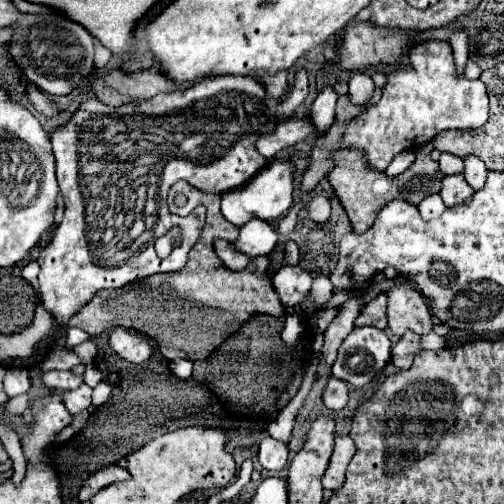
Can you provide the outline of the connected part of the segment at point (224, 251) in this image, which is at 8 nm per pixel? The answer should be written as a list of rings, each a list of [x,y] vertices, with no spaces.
[[[216,240],[216,252],[230,270],[244,270],[250,264],[250,258],[246,254],[242,254],[236,246],[224,240]]]

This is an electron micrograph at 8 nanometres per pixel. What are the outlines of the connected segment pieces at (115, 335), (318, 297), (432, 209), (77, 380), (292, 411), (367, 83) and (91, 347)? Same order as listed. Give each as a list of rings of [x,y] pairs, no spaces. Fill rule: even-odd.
[[[116,328],[110,334],[110,346],[114,352],[118,352],[124,360],[132,364],[142,364],[152,356],[152,344],[146,336],[140,336],[138,332]]]
[[[319,276],[313,280],[309,296],[318,304],[327,302],[332,295],[333,285],[329,277]]]
[[[434,194],[430,198],[424,198],[418,204],[418,210],[420,210],[420,216],[424,216],[424,220],[432,220],[432,218],[438,218],[446,210],[446,206],[444,206],[440,194]]]
[[[62,370],[42,372],[40,374],[40,380],[48,388],[66,388],[66,390],[72,390],[72,388],[78,388],[80,384],[84,384],[84,378],[82,376],[76,376],[71,371]]]
[[[298,392],[298,394],[296,394],[296,400],[292,400],[292,404],[288,404],[288,406],[278,414],[278,418],[268,424],[268,434],[270,434],[274,440],[278,440],[278,442],[282,442],[282,444],[288,444],[288,442],[290,442],[290,432],[292,432],[292,426],[294,426],[294,418],[296,418],[296,414],[298,414],[298,408],[304,404],[306,396],[308,396],[308,392]]]
[[[352,72],[348,80],[348,96],[354,106],[366,106],[374,94],[374,82],[364,72]]]
[[[86,340],[86,342],[82,342],[80,346],[76,346],[76,348],[74,348],[74,352],[82,358],[82,362],[84,362],[84,364],[90,364],[95,360],[98,348],[96,348],[96,344],[94,344],[92,340]]]

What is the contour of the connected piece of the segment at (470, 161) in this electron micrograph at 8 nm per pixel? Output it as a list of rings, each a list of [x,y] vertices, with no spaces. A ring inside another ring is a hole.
[[[468,156],[468,158],[464,158],[464,164],[466,164],[466,170],[464,170],[466,182],[474,188],[474,192],[482,190],[482,186],[486,184],[486,174],[488,174],[482,160],[476,160],[476,158]]]

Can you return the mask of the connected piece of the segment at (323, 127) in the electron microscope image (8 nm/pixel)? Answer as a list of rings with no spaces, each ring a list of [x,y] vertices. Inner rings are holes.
[[[326,86],[318,98],[312,104],[312,114],[310,120],[320,132],[328,132],[328,128],[335,122],[335,108],[338,96],[332,86]]]

